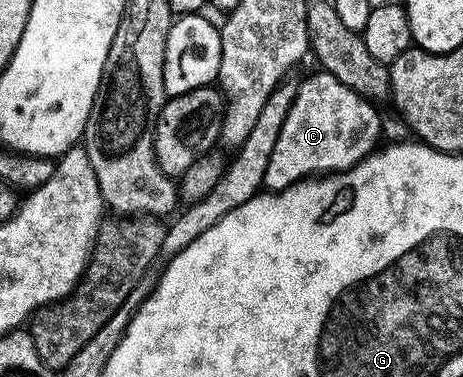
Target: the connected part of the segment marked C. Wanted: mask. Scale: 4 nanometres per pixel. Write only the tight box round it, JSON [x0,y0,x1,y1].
[264,73,380,191]

